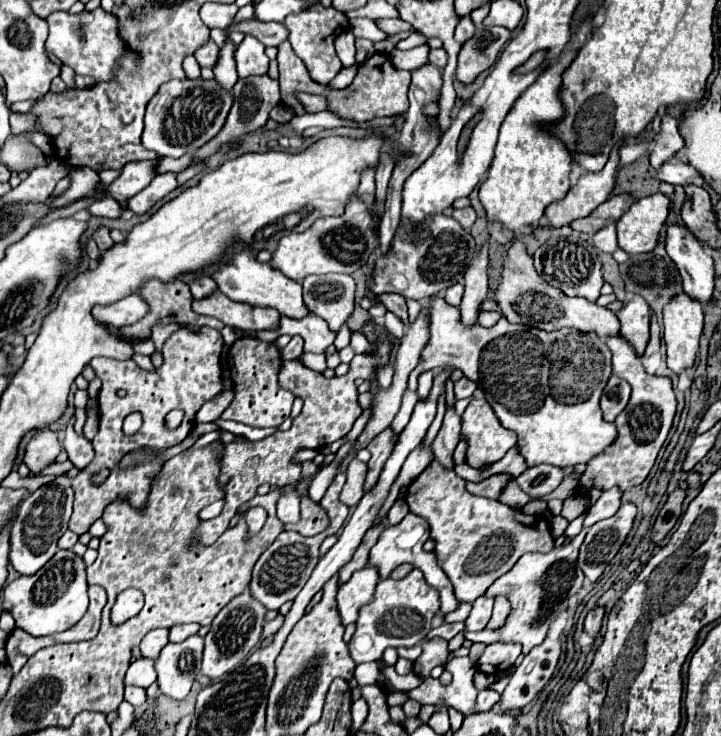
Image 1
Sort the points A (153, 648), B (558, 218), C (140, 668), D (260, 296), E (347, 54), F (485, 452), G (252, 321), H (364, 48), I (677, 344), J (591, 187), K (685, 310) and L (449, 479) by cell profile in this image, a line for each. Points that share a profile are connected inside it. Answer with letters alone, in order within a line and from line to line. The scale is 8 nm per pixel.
A
B J
C
D
E
F
G
H
I K
L

